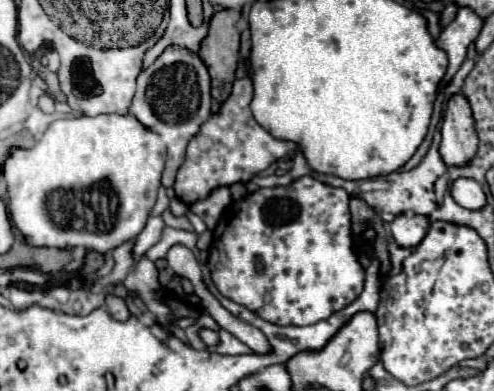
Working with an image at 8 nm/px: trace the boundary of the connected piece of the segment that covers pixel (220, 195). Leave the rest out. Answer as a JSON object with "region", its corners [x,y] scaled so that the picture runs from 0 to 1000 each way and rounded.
{"region":[[[441,478],[437,488],[429,488],[429,499],[421,499],[421,509],[389,519],[385,540],[401,545],[413,560],[413,570],[421,575],[421,586],[433,591],[449,540],[462,529],[466,514],[470,514],[466,509],[466,483],[462,478]]]}

